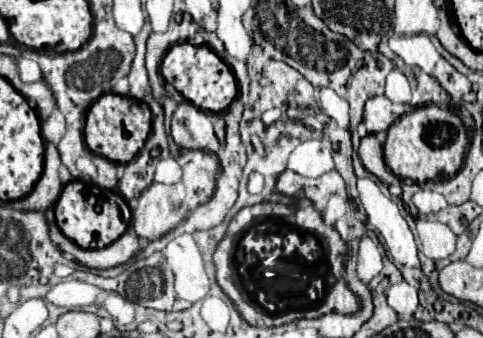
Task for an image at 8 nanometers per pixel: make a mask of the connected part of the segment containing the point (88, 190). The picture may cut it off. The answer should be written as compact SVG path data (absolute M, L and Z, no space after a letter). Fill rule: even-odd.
M72 180L64 186L54 212L58 228L80 248L104 248L112 244L112 240L118 240L128 230L132 220L128 202L118 192L108 192L94 184L84 184L80 180Z

